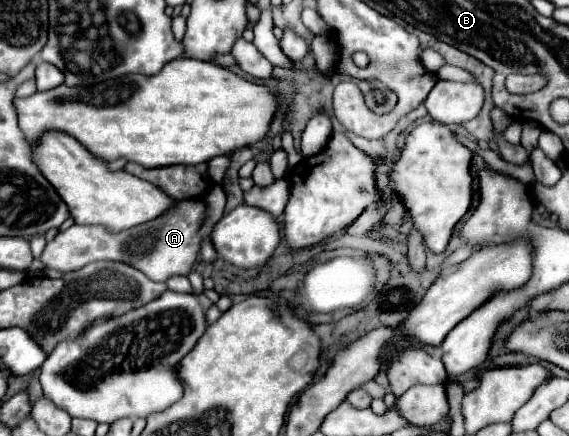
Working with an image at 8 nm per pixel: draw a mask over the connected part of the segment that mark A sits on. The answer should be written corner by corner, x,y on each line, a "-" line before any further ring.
179,200
177,206
173,206
153,222
127,228
119,234
111,234
103,226
73,224
69,230
59,232
51,242
47,242
39,260
45,268
59,272
73,272
97,260
119,260
129,266
135,266
155,282
167,282
171,276
187,276
201,250
203,236
199,230
205,218
205,210
205,200

